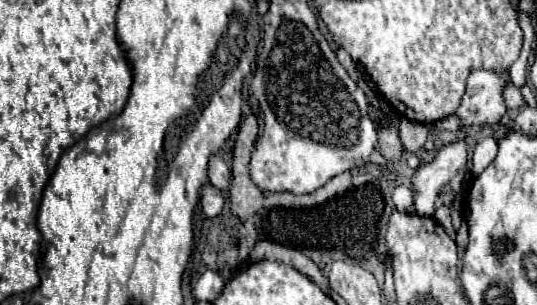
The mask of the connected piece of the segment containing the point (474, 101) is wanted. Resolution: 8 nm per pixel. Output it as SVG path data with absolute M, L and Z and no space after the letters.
M473 70L467 80L463 102L457 110L465 126L495 124L507 112L503 90L509 84L507 72Z

